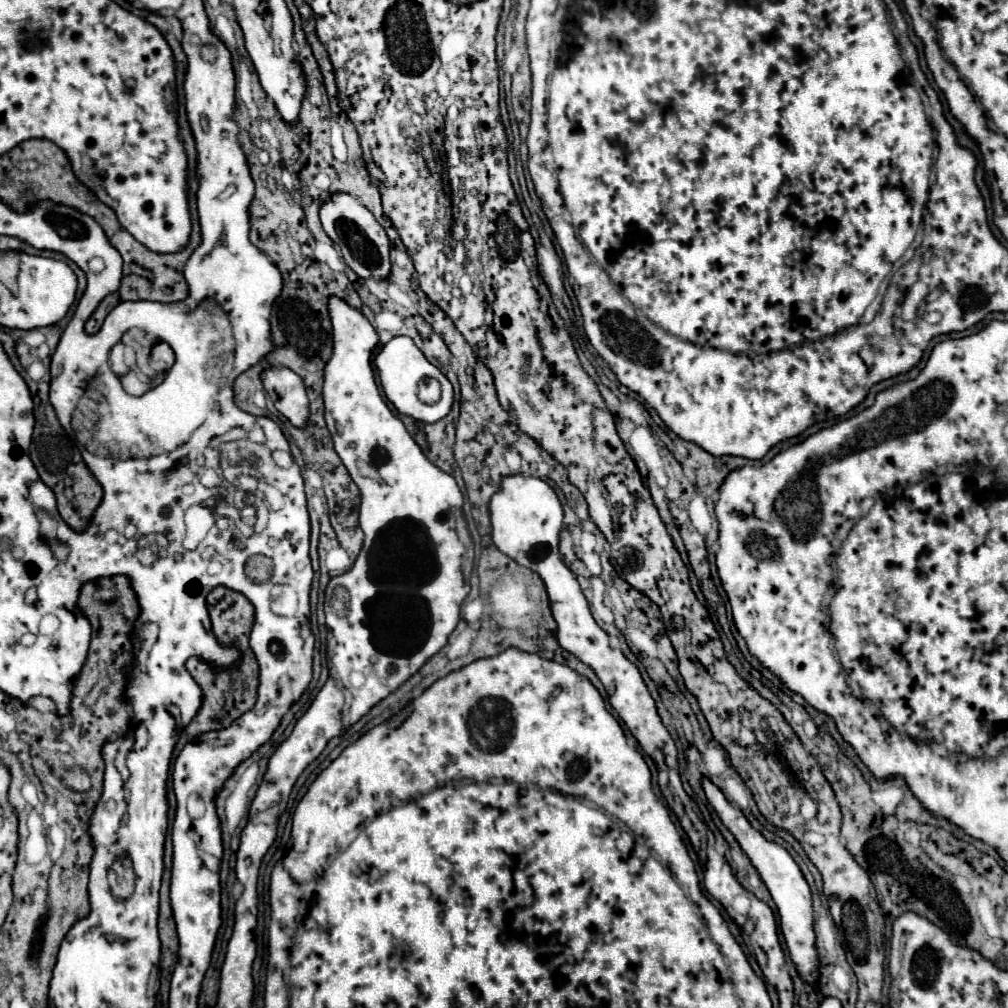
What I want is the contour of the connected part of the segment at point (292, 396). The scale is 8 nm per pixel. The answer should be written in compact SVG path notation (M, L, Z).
M269 368L263 372L263 382L275 408L293 426L305 428L309 420L309 398L301 378L297 378L293 370Z

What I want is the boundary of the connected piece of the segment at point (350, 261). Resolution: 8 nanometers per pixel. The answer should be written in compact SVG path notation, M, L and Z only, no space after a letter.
M345 192L333 194L331 200L321 206L321 224L323 224L323 230L327 232L327 236L335 244L339 244L347 266L359 278L365 278L365 280L367 278L373 278L373 280L389 278L389 274L391 274L389 238L387 238L383 226L373 218L373 214L365 206L361 206L351 194L345 194Z

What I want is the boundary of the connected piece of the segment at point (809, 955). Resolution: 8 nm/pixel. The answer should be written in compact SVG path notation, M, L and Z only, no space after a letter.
M703 778L703 788L707 794L707 800L711 802L711 806L717 810L721 822L731 830L731 834L735 836L735 840L739 842L739 846L743 848L743 852L751 858L751 864L757 868L759 876L763 878L777 910L781 916L781 932L785 936L785 944L791 952L791 960L799 970L799 976L807 978L813 982L813 978L817 976L817 968L819 968L819 954L815 948L815 932L813 932L813 910L811 910L811 890L807 880L803 878L799 866L795 864L795 860L789 856L789 852L775 844L775 842L767 842L757 830L751 828L751 824L747 822L747 818L743 816L743 812L733 806L731 802L727 802L727 798L723 796L723 792L709 780Z

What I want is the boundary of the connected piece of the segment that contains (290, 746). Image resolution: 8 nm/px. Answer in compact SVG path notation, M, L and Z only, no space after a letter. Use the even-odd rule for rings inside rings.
M341 298L329 300L329 316L333 322L333 356L325 366L325 418L335 442L335 452L343 460L353 482L359 486L359 526L365 532L365 544L353 568L335 576L325 590L325 616L329 628L327 666L331 678L325 682L307 714L297 720L291 736L271 756L257 796L251 802L251 816L265 812L271 806L277 806L279 812L283 812L299 774L325 750L327 742L341 736L377 702L393 694L447 644L449 634L459 622L461 602L469 594L469 572L465 570L473 570L474 566L474 543L462 512L463 494L455 478L427 460L405 424L389 410L377 390L371 368L371 354L379 344L375 328L359 310L351 308ZM357 462L369 462L369 466L377 470L379 480L363 478ZM355 676L359 676L357 684L353 684Z

